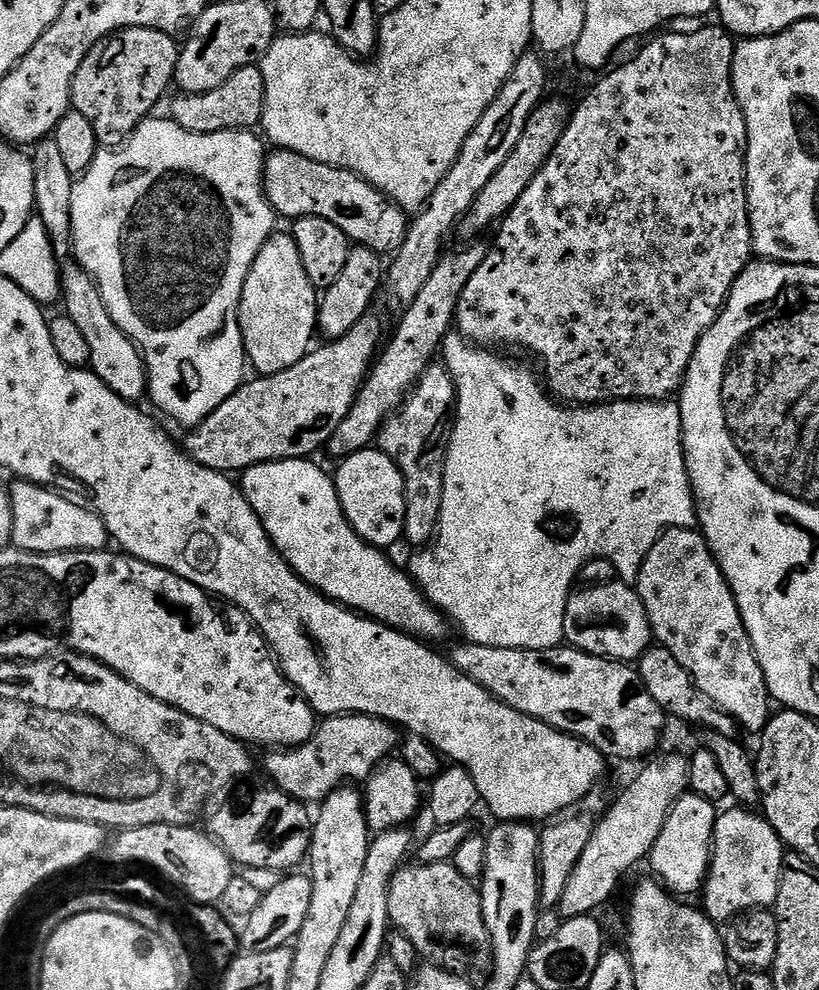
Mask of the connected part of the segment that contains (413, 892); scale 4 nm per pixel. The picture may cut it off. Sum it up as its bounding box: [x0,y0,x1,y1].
[388,862,492,974]

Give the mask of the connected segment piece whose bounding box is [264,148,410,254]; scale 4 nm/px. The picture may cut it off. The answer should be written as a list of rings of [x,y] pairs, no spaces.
[[[285,148],[267,153],[264,162],[264,197],[276,211],[277,217],[289,216],[289,221],[292,222],[300,220],[303,216],[326,218],[326,222],[334,222],[334,226],[338,226],[338,230],[342,230],[342,234],[346,234],[353,245],[369,248],[381,254],[399,252],[410,227],[410,220],[405,212],[358,174],[345,168],[314,162],[314,158],[306,158]]]

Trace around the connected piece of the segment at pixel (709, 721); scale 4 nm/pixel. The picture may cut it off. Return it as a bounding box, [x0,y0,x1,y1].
[638,646,737,740]

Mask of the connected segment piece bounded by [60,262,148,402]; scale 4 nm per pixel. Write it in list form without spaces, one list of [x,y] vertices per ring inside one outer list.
[[[69,262],[60,272],[60,288],[64,291],[63,311],[75,322],[90,346],[90,371],[122,399],[133,402],[145,399],[148,373],[144,358],[134,341],[118,327],[114,318],[110,318],[110,310],[106,310],[106,302],[102,302],[102,294],[92,275],[79,264]]]

